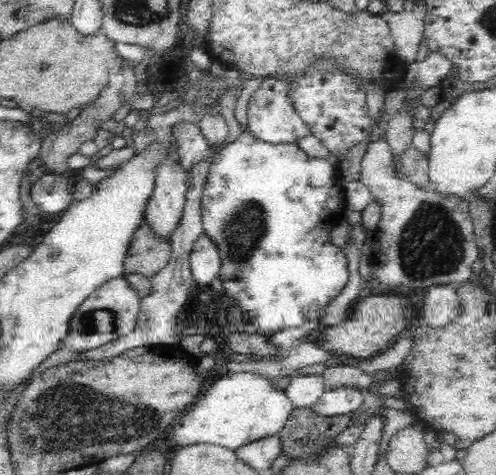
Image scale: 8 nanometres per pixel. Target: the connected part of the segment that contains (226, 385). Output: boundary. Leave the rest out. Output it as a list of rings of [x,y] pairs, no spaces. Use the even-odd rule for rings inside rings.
[[[243,372],[220,377],[193,403],[188,413],[174,424],[180,448],[204,444],[236,451],[249,442],[277,434],[294,409],[283,391],[273,389],[271,383],[258,375]]]

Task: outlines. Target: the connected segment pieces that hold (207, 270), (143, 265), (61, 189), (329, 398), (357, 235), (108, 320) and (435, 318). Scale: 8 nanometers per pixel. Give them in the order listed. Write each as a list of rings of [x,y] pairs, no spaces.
[[[201,235],[192,246],[188,256],[190,274],[195,282],[195,287],[210,286],[216,278],[220,268],[220,257],[214,244],[204,235]]]
[[[145,220],[141,227],[132,238],[125,258],[125,272],[138,272],[150,278],[168,262],[171,246],[159,244],[149,232]]]
[[[46,175],[31,188],[31,198],[41,214],[64,213],[72,204],[73,197],[63,176]]]
[[[348,387],[337,388],[322,393],[322,396],[306,409],[312,411],[316,417],[332,418],[358,410],[362,406],[362,402],[364,400],[360,391]]]
[[[354,226],[354,238],[352,244],[345,248],[348,259],[348,280],[342,292],[324,307],[324,316],[319,320],[323,326],[340,324],[347,319],[347,309],[352,306],[353,300],[358,297],[362,282],[359,268],[362,257],[361,247],[364,242],[364,232],[361,226]]]
[[[123,276],[105,282],[98,290],[90,293],[86,302],[74,314],[70,322],[70,334],[65,338],[64,346],[78,350],[91,350],[110,342],[111,339],[131,333],[136,326],[140,299]]]
[[[429,286],[424,296],[424,323],[436,328],[453,322],[459,314],[459,303],[456,286]]]

